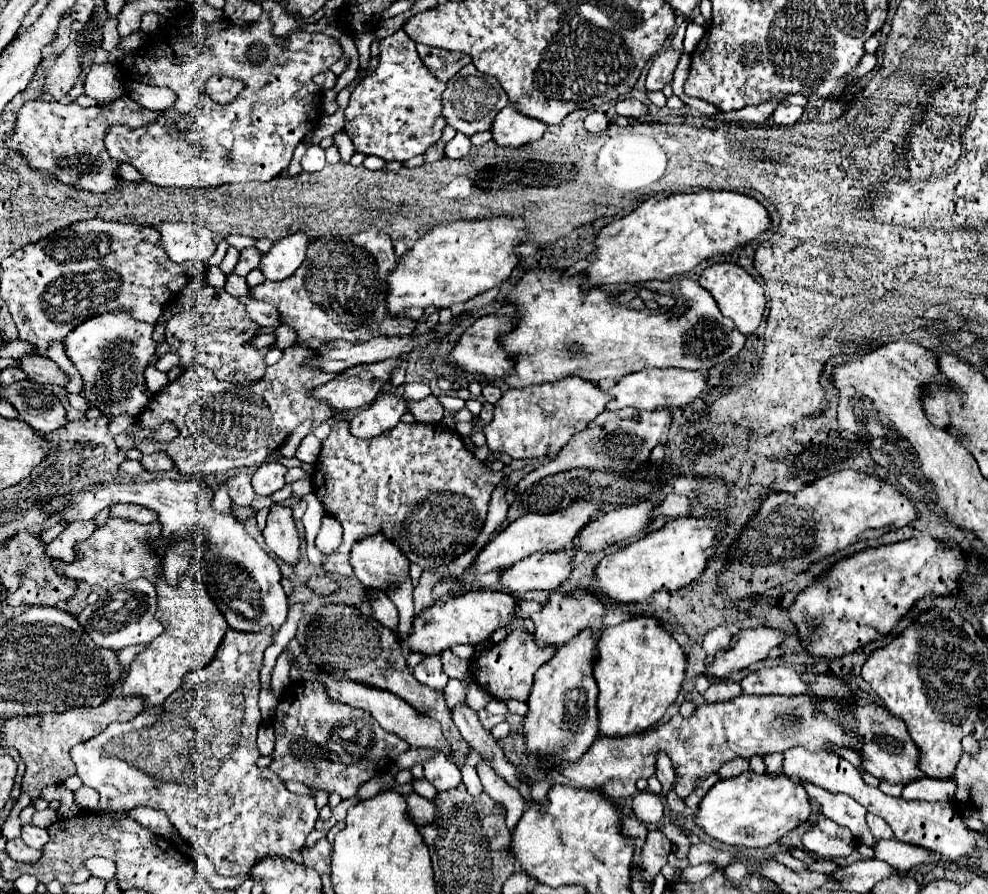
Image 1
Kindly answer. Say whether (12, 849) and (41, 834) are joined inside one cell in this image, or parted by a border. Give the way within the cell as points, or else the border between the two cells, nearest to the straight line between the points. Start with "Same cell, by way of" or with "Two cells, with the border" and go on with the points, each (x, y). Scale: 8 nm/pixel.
Two cells, with the border (20, 838), (27, 845), (29, 845), (29, 847), (34, 847), (35, 849), (42, 850)

